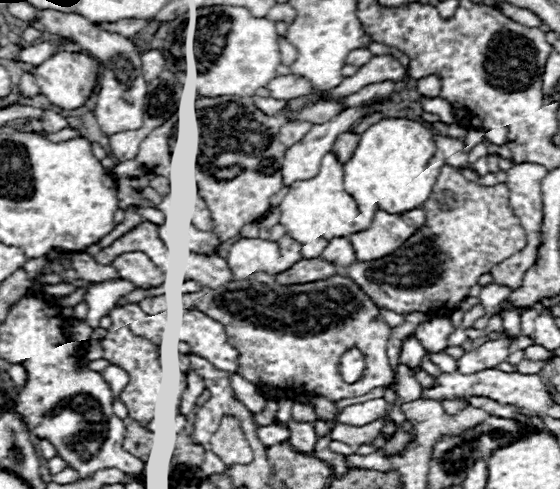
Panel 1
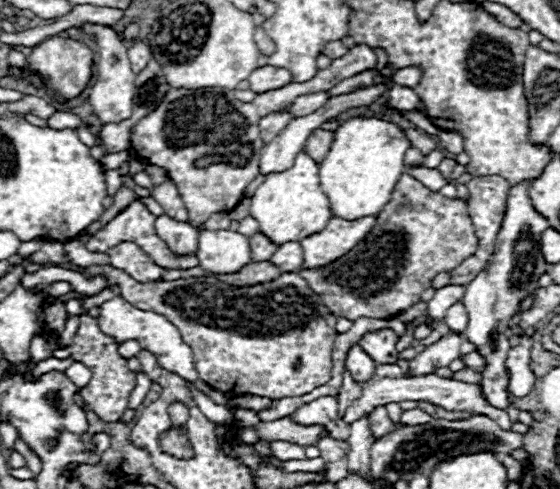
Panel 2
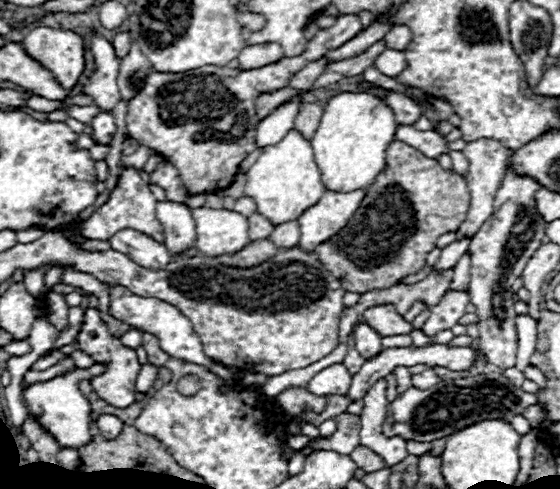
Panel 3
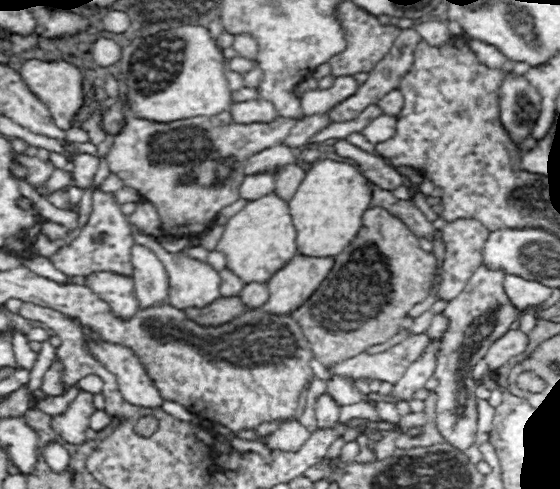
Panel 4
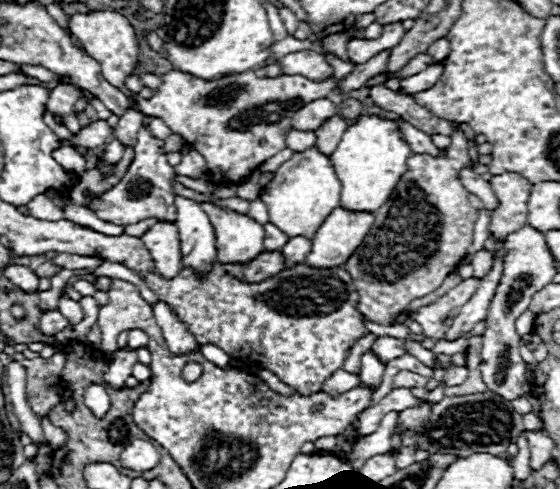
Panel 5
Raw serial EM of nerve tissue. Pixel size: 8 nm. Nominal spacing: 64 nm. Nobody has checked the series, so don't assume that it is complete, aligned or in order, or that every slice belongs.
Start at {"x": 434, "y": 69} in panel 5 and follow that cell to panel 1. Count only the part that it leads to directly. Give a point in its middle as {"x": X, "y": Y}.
{"x": 440, "y": 107}

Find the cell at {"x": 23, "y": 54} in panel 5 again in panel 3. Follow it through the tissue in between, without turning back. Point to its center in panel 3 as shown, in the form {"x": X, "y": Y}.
{"x": 13, "y": 62}

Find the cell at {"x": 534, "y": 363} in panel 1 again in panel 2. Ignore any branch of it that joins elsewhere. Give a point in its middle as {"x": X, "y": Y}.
{"x": 473, "y": 376}

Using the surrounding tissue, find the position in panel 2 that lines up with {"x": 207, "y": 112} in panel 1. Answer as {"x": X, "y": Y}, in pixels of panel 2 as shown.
{"x": 185, "y": 101}

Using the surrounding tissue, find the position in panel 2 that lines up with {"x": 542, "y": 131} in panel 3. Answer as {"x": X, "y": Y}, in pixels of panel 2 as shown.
{"x": 549, "y": 175}

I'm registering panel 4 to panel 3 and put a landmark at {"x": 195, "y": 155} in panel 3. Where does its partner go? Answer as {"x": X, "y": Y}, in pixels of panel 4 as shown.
{"x": 175, "y": 201}

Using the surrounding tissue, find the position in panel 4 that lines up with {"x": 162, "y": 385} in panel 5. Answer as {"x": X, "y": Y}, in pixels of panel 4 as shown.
{"x": 116, "y": 435}

